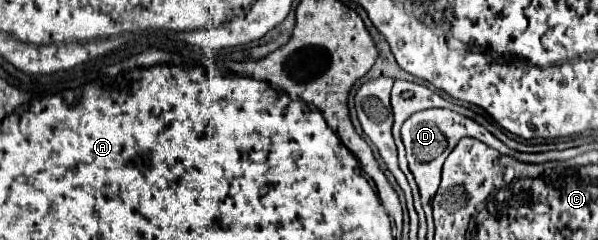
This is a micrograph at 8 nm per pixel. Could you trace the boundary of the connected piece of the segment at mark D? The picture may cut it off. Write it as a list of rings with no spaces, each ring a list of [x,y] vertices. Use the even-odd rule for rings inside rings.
[[[426,109],[426,111],[416,111],[410,119],[404,121],[402,129],[402,141],[404,141],[404,147],[406,147],[406,159],[408,159],[408,167],[418,183],[418,189],[420,189],[420,197],[422,197],[422,205],[424,209],[430,207],[432,203],[432,197],[436,195],[436,189],[440,185],[440,171],[442,171],[442,163],[444,159],[450,155],[450,151],[456,147],[456,143],[462,139],[462,137],[474,137],[482,143],[486,143],[488,147],[500,151],[502,155],[510,155],[518,161],[526,161],[526,163],[542,163],[542,161],[550,161],[550,159],[558,159],[562,161],[562,151],[548,151],[548,153],[518,153],[518,151],[512,151],[510,147],[506,147],[502,141],[498,141],[490,131],[486,131],[482,125],[478,125],[476,121],[460,115],[460,113],[454,113],[450,109]]]

